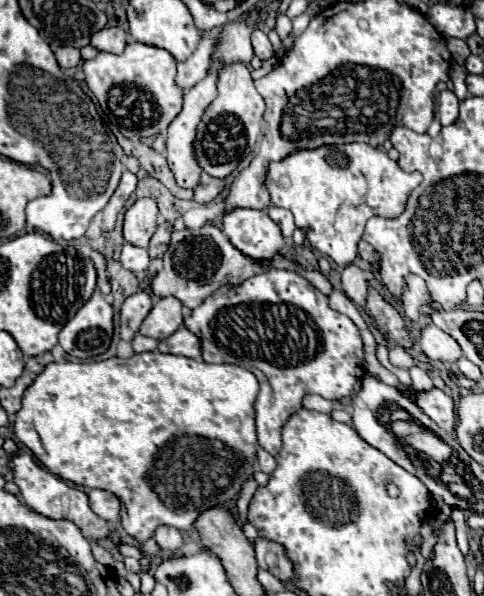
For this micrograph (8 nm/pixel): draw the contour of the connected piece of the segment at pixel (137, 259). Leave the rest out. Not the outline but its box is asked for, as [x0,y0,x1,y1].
[122,244,150,274]

